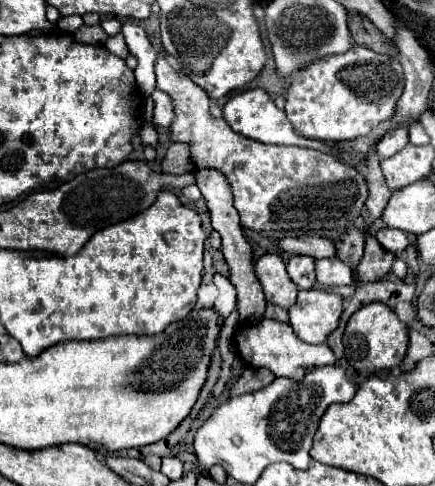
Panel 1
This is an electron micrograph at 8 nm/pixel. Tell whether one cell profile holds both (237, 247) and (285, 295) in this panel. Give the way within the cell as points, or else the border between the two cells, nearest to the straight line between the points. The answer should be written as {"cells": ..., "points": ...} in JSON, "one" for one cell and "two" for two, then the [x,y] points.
{"cells":"two","points":[[254,262],[253,270],[255,276],[257,277],[257,280],[259,281],[259,284],[261,284],[262,286],[266,301]]}

